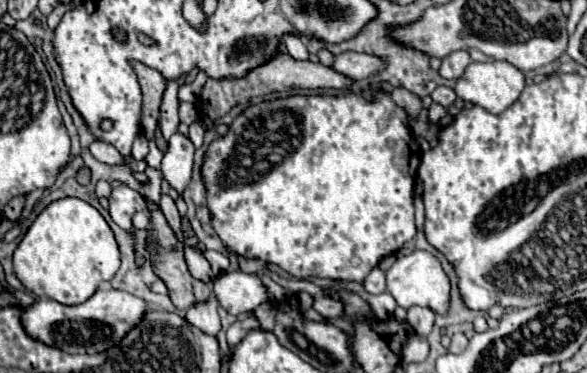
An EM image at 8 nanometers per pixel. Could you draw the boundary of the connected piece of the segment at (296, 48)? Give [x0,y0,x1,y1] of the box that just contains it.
[282,33,308,59]

